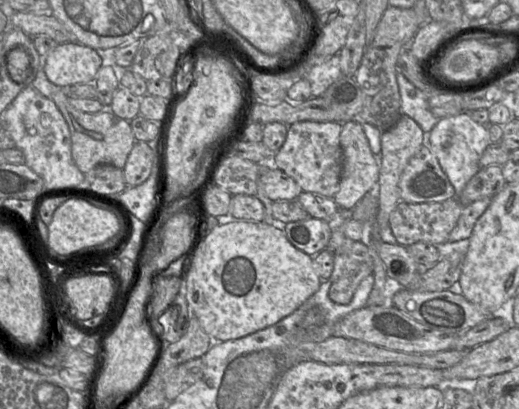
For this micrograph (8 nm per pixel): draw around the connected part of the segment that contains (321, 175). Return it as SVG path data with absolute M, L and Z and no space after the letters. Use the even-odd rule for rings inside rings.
M301 121L288 125L286 140L276 153L271 154L271 164L293 178L303 191L333 198L340 188L343 170L343 153L340 145L341 130L342 123L336 121Z

